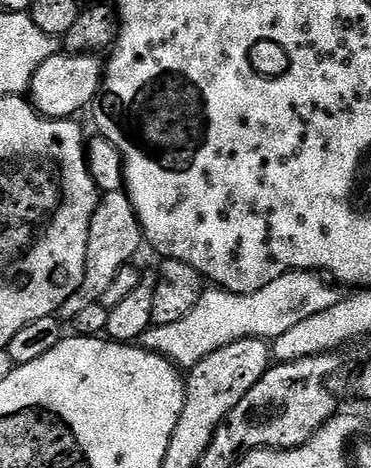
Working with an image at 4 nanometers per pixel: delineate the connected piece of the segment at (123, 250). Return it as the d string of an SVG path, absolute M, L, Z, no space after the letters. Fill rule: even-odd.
M121 190L102 193L91 216L91 224L87 232L87 264L83 272L82 284L78 287L77 293L72 294L61 306L60 317L71 320L82 308L87 308L87 304L100 302L111 280L115 280L119 268L130 265L134 261L133 257L136 256L140 246L143 246L141 222L137 219L137 213L128 194Z

